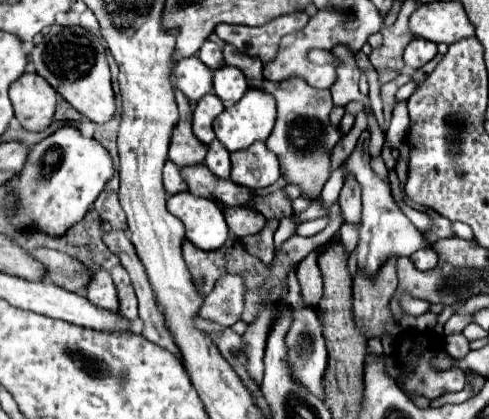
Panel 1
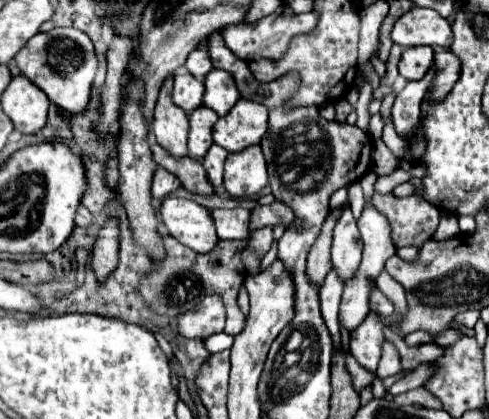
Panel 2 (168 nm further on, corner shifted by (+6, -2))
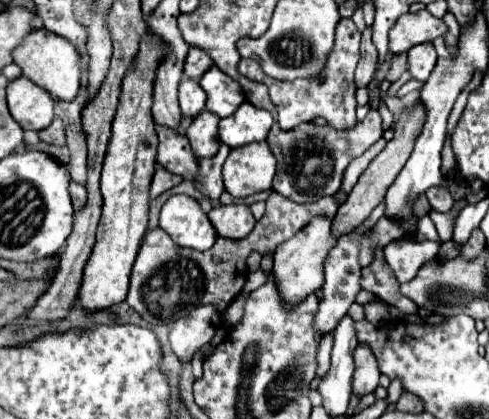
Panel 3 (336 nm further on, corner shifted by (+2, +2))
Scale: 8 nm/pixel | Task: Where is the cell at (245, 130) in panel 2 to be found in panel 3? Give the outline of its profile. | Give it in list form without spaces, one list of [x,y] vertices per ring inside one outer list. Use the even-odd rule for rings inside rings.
[[[245,101],[231,117],[219,121],[219,139],[231,149],[243,147],[253,141],[265,141],[271,125],[273,117],[267,109],[259,109]]]

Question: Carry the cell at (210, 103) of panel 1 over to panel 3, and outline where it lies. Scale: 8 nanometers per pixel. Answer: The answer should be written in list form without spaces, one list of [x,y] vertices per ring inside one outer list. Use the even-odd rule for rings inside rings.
[[[201,111],[187,129],[187,137],[191,141],[191,149],[195,157],[213,157],[219,149],[217,137],[217,123],[219,117],[211,111]]]

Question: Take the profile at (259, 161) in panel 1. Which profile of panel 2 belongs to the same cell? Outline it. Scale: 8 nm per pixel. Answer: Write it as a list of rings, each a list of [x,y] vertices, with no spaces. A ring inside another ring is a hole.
[[[259,145],[227,157],[223,185],[231,197],[249,197],[267,185],[267,163]]]

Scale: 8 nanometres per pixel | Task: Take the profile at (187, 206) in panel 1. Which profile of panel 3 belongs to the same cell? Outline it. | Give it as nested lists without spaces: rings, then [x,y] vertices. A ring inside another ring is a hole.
[[[173,195],[167,199],[161,209],[159,227],[165,229],[177,245],[197,251],[207,251],[217,239],[217,231],[207,219],[207,213],[199,201],[189,195]]]

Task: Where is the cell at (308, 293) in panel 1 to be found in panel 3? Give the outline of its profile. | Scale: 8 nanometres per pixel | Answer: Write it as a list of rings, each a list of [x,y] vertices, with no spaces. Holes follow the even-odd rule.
[[[421,103],[411,107],[411,109],[405,109],[403,115],[399,117],[399,121],[395,123],[395,135],[393,139],[385,145],[385,149],[369,163],[369,167],[363,171],[363,175],[359,177],[357,185],[351,189],[351,193],[347,195],[347,199],[339,205],[337,209],[337,215],[333,217],[333,225],[331,225],[331,233],[333,237],[339,237],[343,233],[349,233],[353,231],[355,227],[359,227],[367,217],[369,213],[383,201],[389,185],[395,181],[397,173],[403,169],[405,161],[409,159],[409,153],[413,151],[413,141],[417,139],[417,133],[421,131],[421,121],[425,121],[425,117],[421,117]]]

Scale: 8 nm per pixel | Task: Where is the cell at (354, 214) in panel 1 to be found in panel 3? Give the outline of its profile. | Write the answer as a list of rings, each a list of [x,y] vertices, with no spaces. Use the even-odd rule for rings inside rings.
[[[355,229],[347,235],[341,235],[337,245],[329,251],[325,261],[325,285],[323,285],[323,297],[319,303],[319,311],[315,317],[315,329],[325,335],[337,327],[337,321],[349,311],[349,307],[355,303],[357,293],[361,291],[361,265],[359,265],[359,251],[361,251],[363,235]]]

